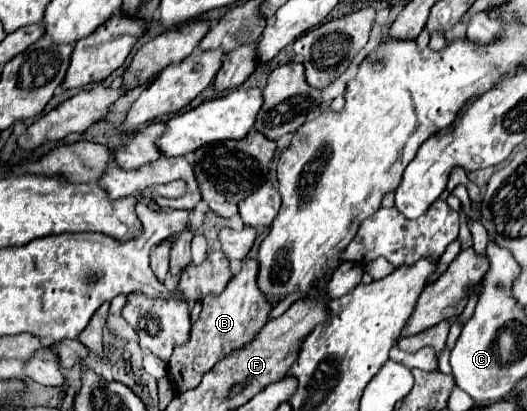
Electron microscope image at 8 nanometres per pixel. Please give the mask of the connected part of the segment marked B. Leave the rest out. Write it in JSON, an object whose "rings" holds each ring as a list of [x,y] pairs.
{"rings":[[[245,257],[241,261],[241,271],[231,277],[227,287],[219,295],[209,293],[203,299],[201,317],[197,319],[197,323],[191,325],[189,341],[175,347],[169,359],[169,379],[179,393],[195,389],[201,383],[201,377],[209,369],[213,369],[213,365],[221,361],[221,357],[227,357],[233,349],[237,349],[237,345],[245,345],[245,341],[251,341],[267,323],[267,315],[273,305],[259,289],[257,273],[259,261],[255,257]]]}

